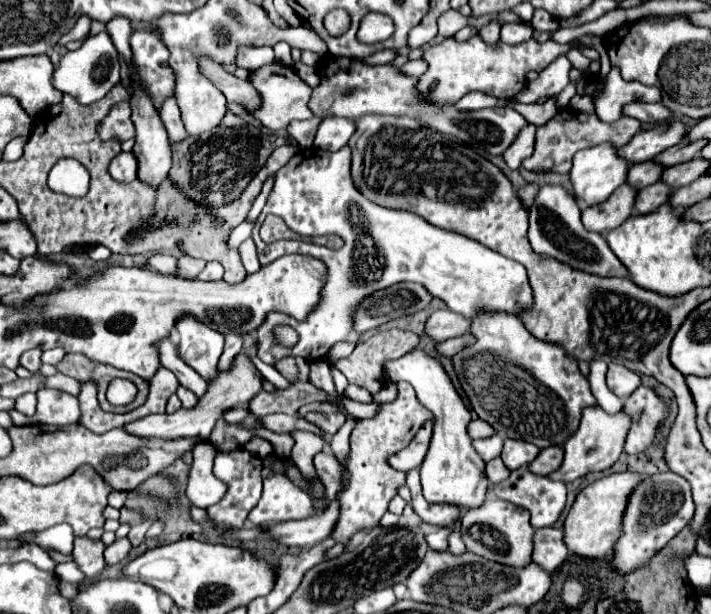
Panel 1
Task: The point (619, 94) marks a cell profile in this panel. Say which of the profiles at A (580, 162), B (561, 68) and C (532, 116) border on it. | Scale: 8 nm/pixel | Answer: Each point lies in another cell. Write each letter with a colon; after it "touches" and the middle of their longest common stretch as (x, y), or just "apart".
A: apart
B: apart
C: apart

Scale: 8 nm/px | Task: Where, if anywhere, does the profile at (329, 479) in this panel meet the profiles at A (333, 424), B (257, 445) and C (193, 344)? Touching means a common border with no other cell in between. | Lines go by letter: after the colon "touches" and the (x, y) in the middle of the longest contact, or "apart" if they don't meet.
A: apart
B: apart
C: apart

